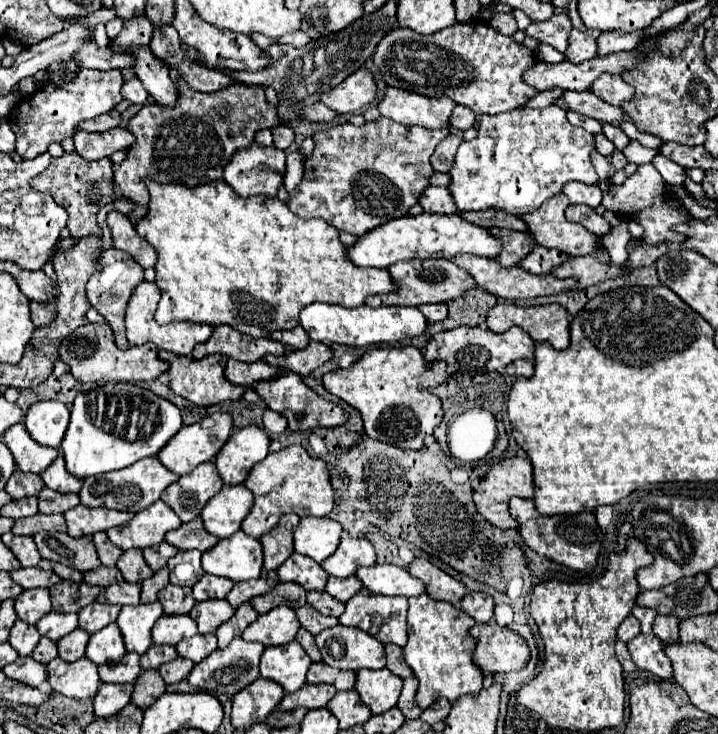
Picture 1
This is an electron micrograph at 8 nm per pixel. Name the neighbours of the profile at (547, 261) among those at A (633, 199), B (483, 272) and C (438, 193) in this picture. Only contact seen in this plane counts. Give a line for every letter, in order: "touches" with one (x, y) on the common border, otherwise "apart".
A: apart
B: touches (532, 272)
C: apart

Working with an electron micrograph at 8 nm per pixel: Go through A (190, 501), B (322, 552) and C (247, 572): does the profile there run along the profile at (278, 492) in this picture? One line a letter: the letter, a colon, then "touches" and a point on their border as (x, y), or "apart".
A: apart
B: touches (315, 516)
C: touches (248, 534)

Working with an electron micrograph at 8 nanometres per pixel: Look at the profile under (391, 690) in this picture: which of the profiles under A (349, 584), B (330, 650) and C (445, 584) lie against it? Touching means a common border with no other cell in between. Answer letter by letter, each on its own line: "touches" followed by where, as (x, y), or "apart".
A: apart
B: touches (370, 668)
C: apart

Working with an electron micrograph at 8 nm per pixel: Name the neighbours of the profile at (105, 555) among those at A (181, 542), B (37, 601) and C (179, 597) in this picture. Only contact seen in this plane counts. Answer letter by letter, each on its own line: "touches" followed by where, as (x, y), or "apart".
A: apart
B: apart
C: apart

